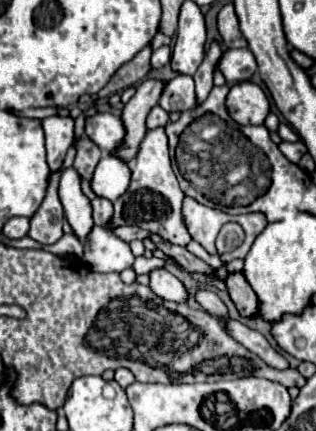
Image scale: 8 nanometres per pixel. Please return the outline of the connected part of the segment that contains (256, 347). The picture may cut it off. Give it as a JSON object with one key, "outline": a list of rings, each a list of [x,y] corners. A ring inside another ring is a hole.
{"outline":[[[228,321],[228,331],[230,335],[244,345],[248,351],[252,351],[254,355],[258,355],[266,365],[274,367],[274,369],[286,369],[290,367],[290,363],[286,361],[286,357],[282,357],[268,341],[264,335],[260,335],[258,331],[244,327],[240,321]]]}

